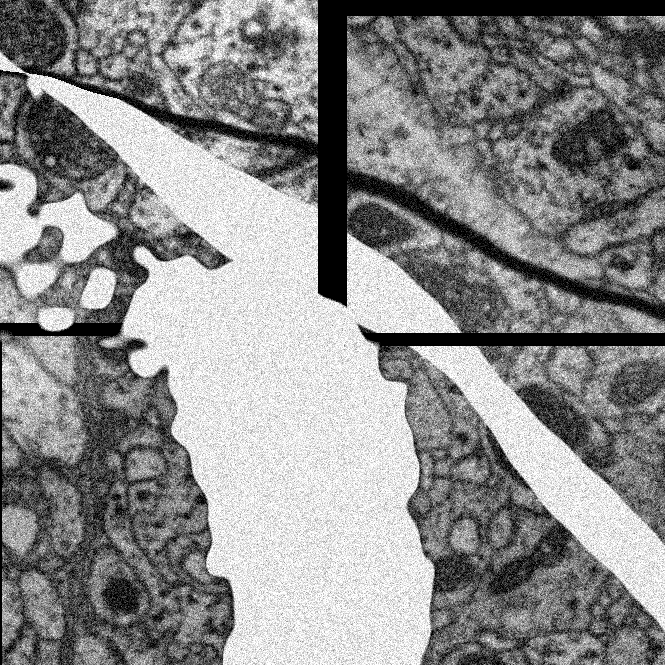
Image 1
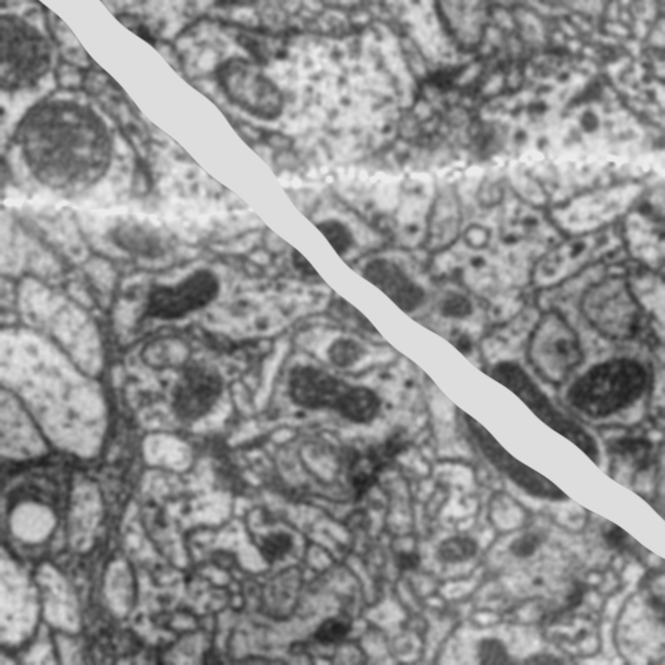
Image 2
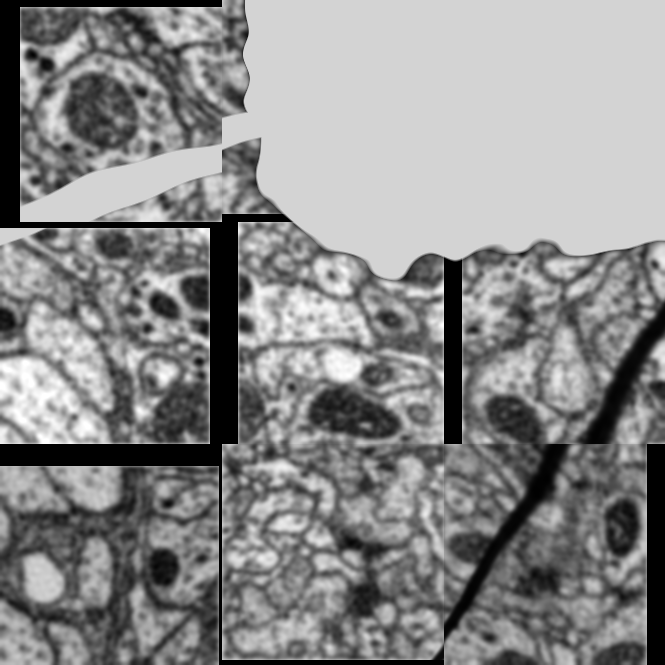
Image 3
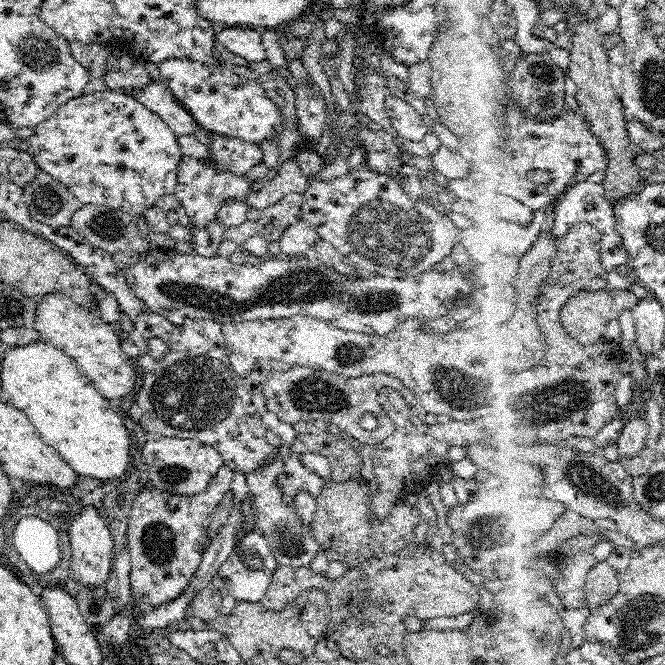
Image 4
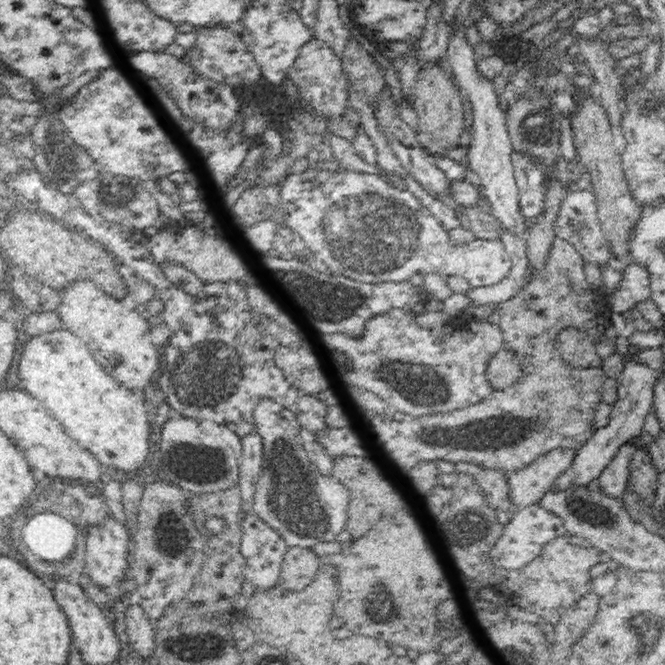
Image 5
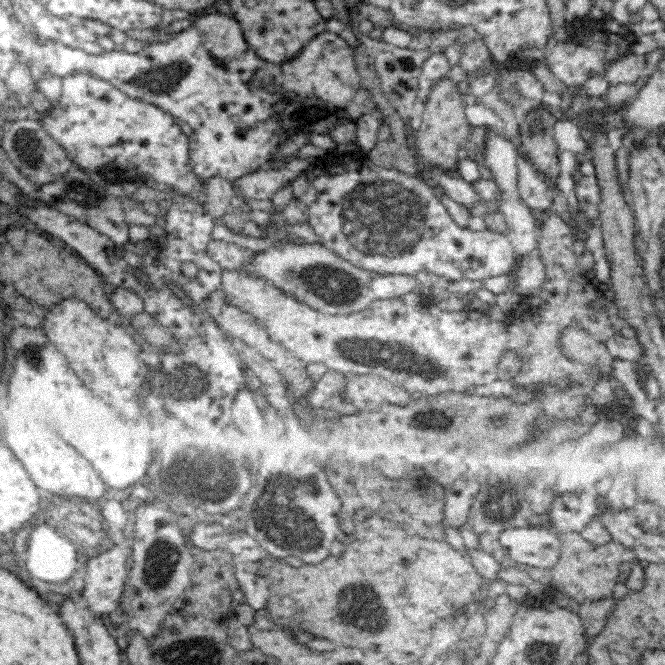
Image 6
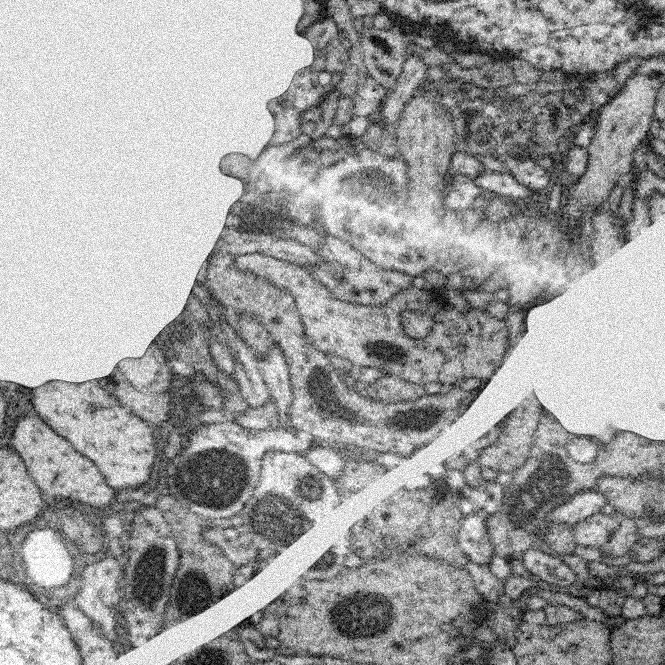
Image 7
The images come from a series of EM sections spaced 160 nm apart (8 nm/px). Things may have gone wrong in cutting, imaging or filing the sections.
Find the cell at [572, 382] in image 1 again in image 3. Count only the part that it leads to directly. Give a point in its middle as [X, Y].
[567, 383]

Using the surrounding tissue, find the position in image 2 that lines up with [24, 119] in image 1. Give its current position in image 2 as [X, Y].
[15, 137]

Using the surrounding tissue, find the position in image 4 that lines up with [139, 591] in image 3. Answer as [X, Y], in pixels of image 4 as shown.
[132, 555]

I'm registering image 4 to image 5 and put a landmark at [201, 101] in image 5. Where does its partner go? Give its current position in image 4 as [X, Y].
[223, 100]

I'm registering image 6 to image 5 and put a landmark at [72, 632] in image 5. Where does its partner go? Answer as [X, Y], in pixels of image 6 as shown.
[70, 639]

